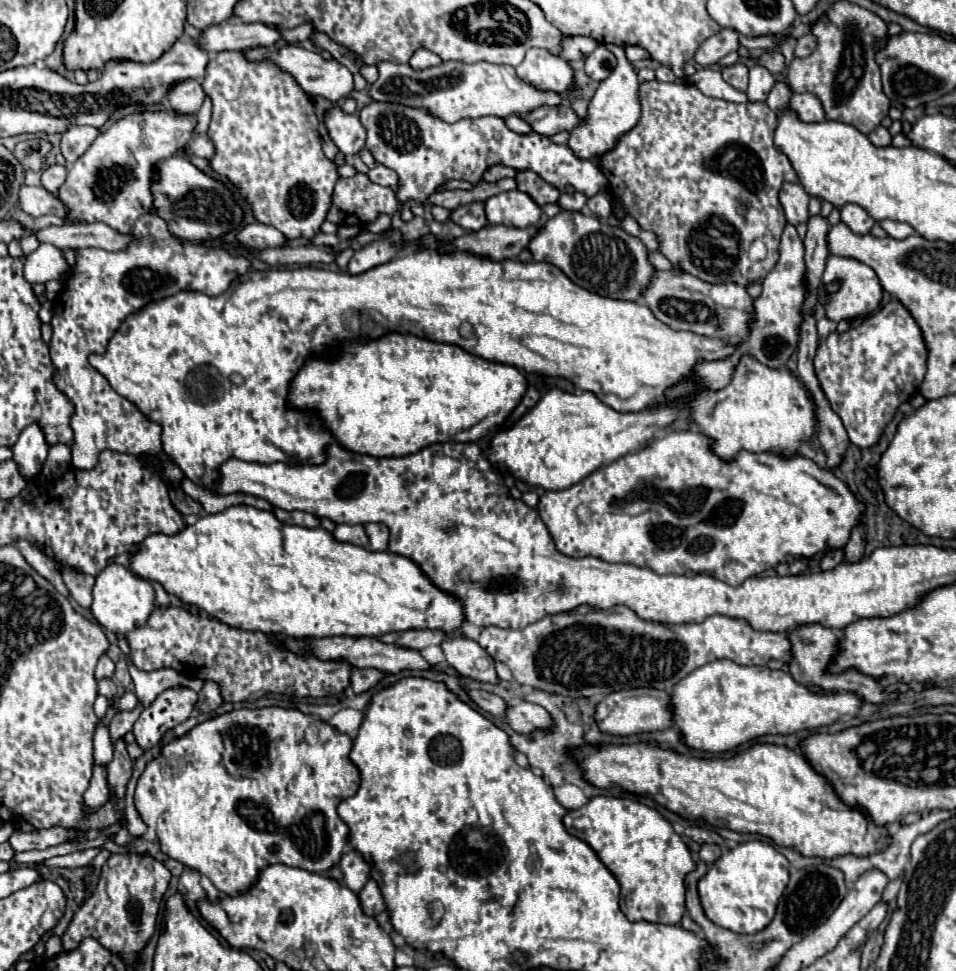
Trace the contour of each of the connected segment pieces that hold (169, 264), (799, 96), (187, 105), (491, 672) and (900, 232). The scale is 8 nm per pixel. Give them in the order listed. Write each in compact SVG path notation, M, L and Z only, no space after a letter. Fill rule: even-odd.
M155 213L141 215L133 233L137 239L125 251L95 247L77 251L79 259L71 269L51 319L53 337L49 345L53 365L57 367L55 383L75 403L75 415L71 417L71 429L75 433L71 463L81 471L95 467L103 447L133 455L155 455L161 451L161 427L151 423L131 401L115 393L107 379L89 365L87 357L91 353L103 353L121 321L143 305L179 291L201 291L211 297L221 295L235 277L249 271L249 259L243 255L181 243Z
M793 93L791 101L789 101L789 107L805 123L821 123L821 121L825 121L825 111L821 107L821 101L813 93Z
M183 81L169 91L171 109L179 115L197 115L205 101L205 91L201 89L199 81Z
M449 637L441 645L443 655L447 663L457 669L461 675L473 679L473 681L483 681L483 683L497 683L499 677L493 667L491 655L483 647L477 645L477 641L467 639L467 637Z
M885 219L885 221L881 221L879 225L881 225L881 227L887 231L887 235L893 237L893 239L907 239L909 235L915 233L915 229L913 229L911 225L899 223L899 221L889 221L889 219Z

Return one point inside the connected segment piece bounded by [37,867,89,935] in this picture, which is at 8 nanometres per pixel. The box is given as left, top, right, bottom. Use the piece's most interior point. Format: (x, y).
(70, 880)

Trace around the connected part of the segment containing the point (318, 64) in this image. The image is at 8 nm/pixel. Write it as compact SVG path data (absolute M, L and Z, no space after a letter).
M283 45L283 49L279 49L279 51L271 51L267 47L259 47L259 49L249 49L245 53L247 53L247 57L251 61L271 59L273 63L277 63L281 69L289 71L297 79L297 83L303 87L303 91L307 95L311 95L311 97L325 97L325 99L335 103L335 101L347 97L353 91L353 73L345 65L341 65L335 59L325 61L321 55L305 51L305 49L297 47L297 45Z

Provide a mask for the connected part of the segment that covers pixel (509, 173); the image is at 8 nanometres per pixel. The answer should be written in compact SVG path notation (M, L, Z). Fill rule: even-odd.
M493 165L493 167L489 167L489 169L485 171L483 179L495 183L495 181L505 179L505 177L515 177L515 173L517 173L515 169L509 169L509 167L505 167L505 165Z

